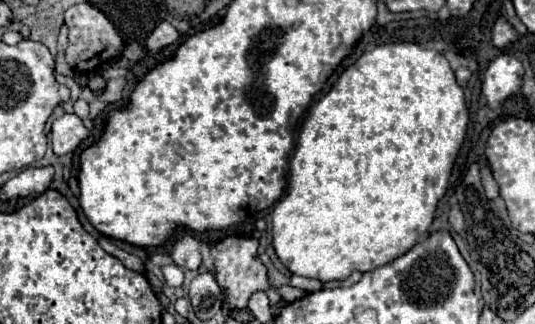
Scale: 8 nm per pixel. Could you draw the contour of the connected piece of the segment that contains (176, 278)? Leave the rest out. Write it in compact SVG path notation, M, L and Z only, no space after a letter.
M169 264L163 268L163 276L165 276L165 282L169 286L181 286L183 284L183 270L175 264Z

